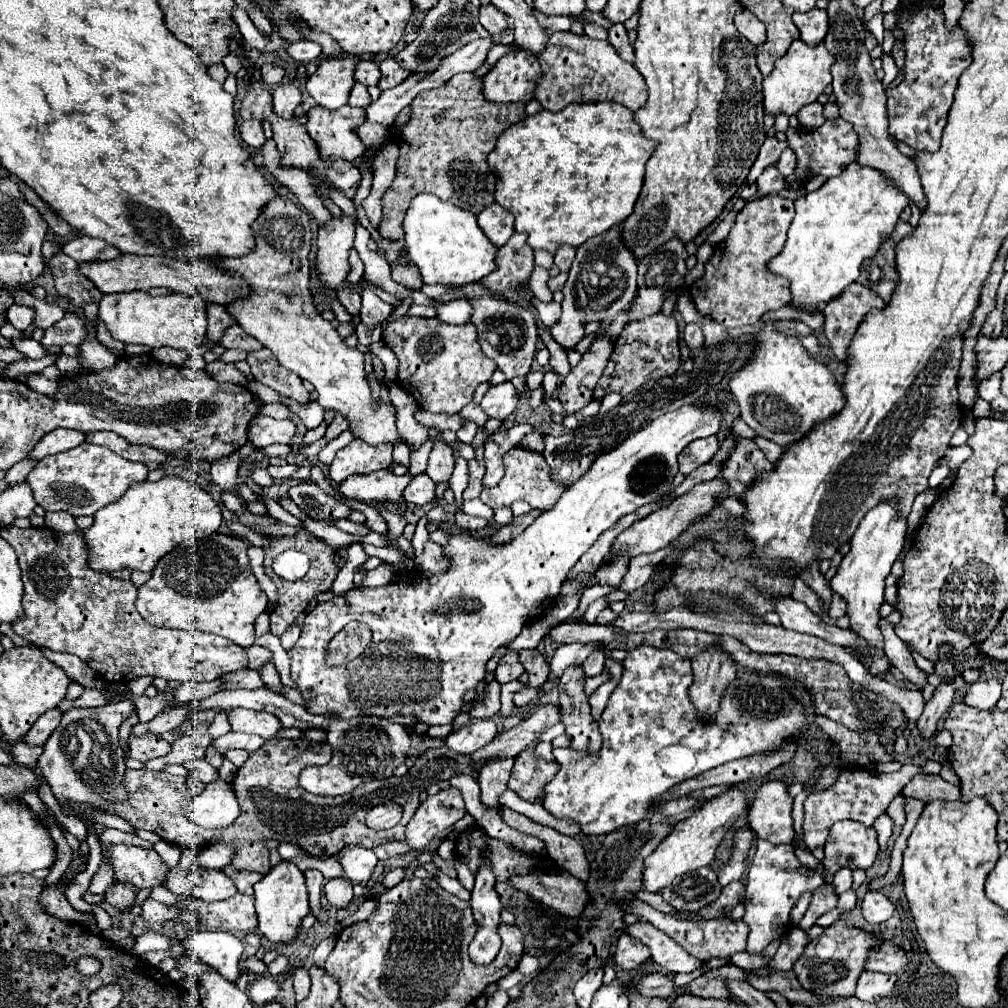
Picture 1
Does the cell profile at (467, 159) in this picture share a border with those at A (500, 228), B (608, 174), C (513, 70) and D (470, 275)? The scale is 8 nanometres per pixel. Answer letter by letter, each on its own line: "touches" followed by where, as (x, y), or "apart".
A: touches (486, 207)
B: touches (492, 150)
C: touches (497, 102)
D: touches (440, 199)

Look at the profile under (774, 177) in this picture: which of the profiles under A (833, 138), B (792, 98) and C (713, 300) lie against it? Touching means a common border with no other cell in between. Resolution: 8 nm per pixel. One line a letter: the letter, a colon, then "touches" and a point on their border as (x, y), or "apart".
A: touches (785, 184)
B: apart
C: touches (770, 193)

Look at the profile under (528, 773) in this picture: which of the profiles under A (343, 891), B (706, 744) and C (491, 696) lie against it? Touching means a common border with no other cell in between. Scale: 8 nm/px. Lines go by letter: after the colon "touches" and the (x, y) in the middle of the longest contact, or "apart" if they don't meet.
A: apart
B: touches (552, 778)
C: apart

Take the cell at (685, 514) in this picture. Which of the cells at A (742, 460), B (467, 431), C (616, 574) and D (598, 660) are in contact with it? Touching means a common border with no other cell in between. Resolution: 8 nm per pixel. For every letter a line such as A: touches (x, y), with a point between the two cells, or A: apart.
A: touches (725, 482)
B: apart
C: touches (621, 552)
D: apart

